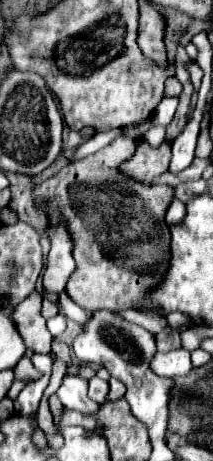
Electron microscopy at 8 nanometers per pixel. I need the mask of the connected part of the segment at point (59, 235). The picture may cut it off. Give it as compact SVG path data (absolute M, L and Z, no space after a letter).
M47 227L51 239L51 251L47 257L47 269L43 273L43 289L47 293L63 293L69 275L75 269L71 255L71 237L65 227Z

